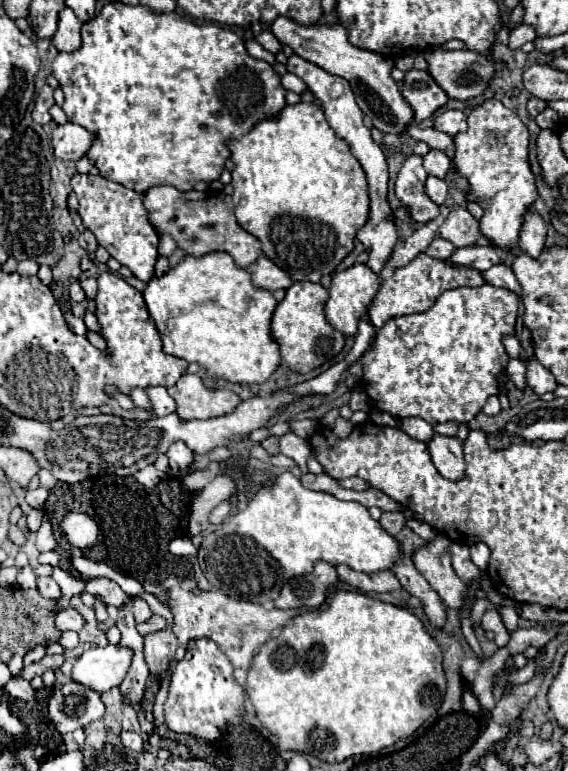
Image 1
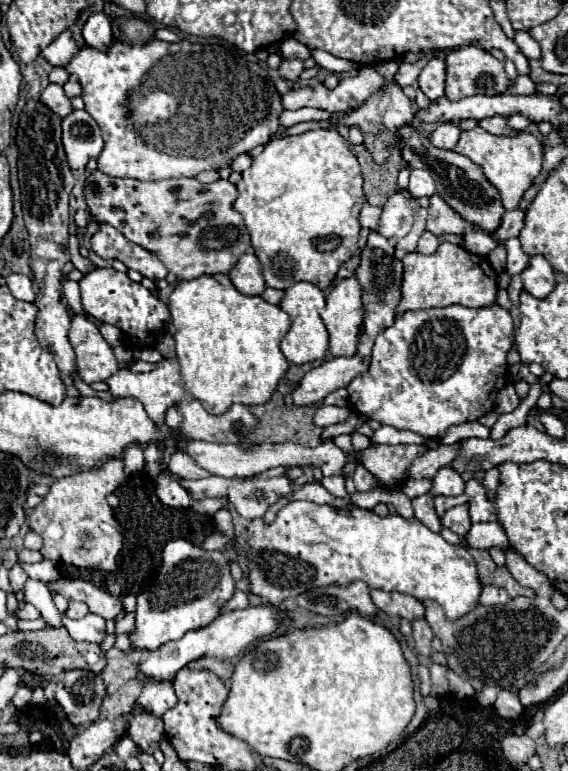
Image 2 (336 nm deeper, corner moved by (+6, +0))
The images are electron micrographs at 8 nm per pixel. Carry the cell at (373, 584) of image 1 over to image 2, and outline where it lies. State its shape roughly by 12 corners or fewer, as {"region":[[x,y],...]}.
{"region":[[371,590],[379,610],[409,622],[425,606],[407,594]]}

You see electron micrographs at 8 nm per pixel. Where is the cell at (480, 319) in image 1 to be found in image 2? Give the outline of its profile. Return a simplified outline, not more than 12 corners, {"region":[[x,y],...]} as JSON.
{"region":[[403,312],[349,386],[425,438],[495,408],[513,318]]}

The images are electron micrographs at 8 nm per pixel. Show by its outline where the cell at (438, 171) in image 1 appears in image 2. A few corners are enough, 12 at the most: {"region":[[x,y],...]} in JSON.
{"region":[[411,170],[409,194],[433,196],[435,182],[425,170]]}

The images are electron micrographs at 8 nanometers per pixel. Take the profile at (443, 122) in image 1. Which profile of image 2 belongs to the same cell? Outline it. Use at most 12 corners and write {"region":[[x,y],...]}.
{"region":[[453,122],[439,124],[429,136],[435,148],[453,150],[459,128]]}

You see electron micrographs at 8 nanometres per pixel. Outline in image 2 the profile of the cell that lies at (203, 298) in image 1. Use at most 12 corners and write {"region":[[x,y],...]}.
{"region":[[227,274],[169,298],[185,390],[265,404],[289,316]]}

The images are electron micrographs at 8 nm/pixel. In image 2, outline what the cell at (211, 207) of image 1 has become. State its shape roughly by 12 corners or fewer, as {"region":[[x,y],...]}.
{"region":[[89,170],[85,204],[179,280],[249,248],[229,180]]}

